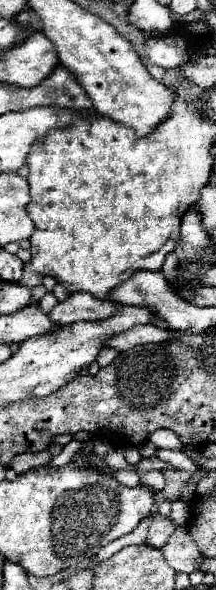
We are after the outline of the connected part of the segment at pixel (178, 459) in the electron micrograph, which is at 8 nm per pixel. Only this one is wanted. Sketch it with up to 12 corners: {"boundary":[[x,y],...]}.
{"boundary":[[158,450],[160,460],[192,474],[198,466],[186,450]]}

